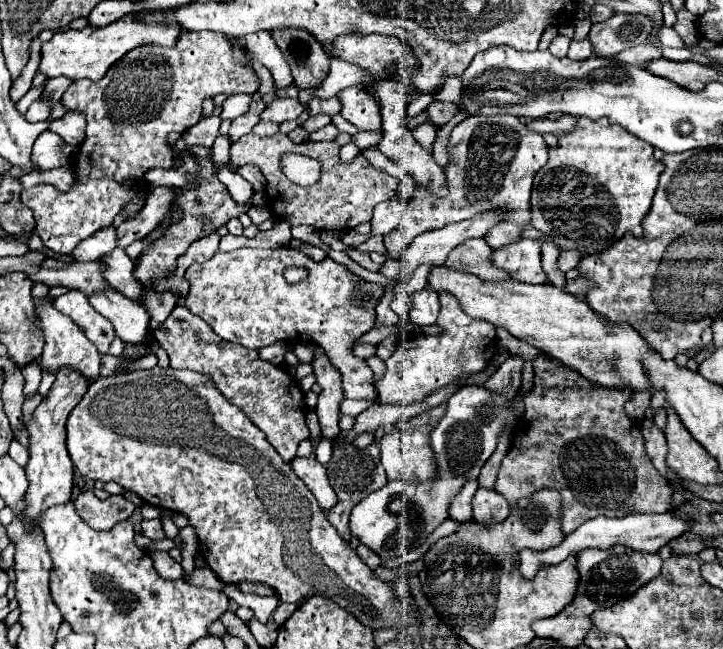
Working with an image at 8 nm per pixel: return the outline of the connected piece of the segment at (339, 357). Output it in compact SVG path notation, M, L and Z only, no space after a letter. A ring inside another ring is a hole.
M279 247L279 249L237 249L231 253L217 251L213 259L209 259L203 265L191 265L187 269L187 281L191 283L191 291L187 295L187 307L195 315L199 315L203 321L207 321L219 337L225 341L241 343L247 349L261 349L265 345L273 345L277 341L289 341L289 343L315 343L323 347L327 357L331 359L333 367L343 377L343 391L347 399L375 399L375 387L373 387L373 373L367 367L363 359L357 359L351 353L353 341L373 329L375 325L375 307L353 307L353 291L355 287L365 287L363 291L371 293L371 303L379 303L383 295L383 287L377 283L363 283L353 275L345 265L333 261L331 257L325 257L323 261L313 261L309 255L291 249L291 247ZM287 267L303 267L307 269L307 279L299 283L287 283L283 271Z

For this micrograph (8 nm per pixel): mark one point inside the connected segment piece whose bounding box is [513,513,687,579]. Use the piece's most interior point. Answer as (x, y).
(649, 533)

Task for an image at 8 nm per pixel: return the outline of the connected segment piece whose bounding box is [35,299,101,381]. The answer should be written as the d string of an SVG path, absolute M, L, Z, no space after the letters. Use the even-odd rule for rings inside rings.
M35 299L35 311L37 311L39 327L45 331L45 347L43 347L43 355L41 355L41 369L49 371L49 373L57 373L61 367L71 367L89 381L97 379L101 373L101 353L97 351L95 343L85 335L85 331L77 323L73 323L69 317L57 313L51 307L51 301L41 303L39 299Z

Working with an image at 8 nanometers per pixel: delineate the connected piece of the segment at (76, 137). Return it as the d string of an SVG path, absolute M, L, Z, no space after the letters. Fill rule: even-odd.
M77 111L68 112L64 119L49 121L49 129L60 135L66 143L78 146L85 138L86 118Z

